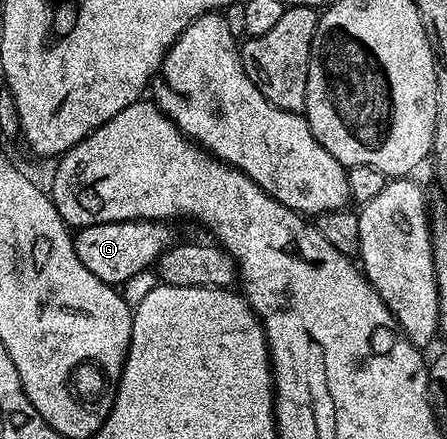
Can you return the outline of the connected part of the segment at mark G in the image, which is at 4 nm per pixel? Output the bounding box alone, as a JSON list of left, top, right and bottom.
[75,221,175,287]

